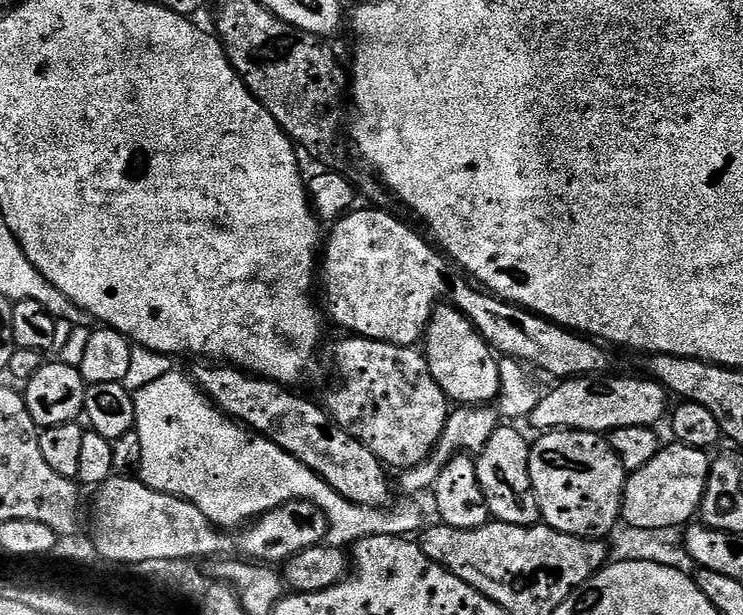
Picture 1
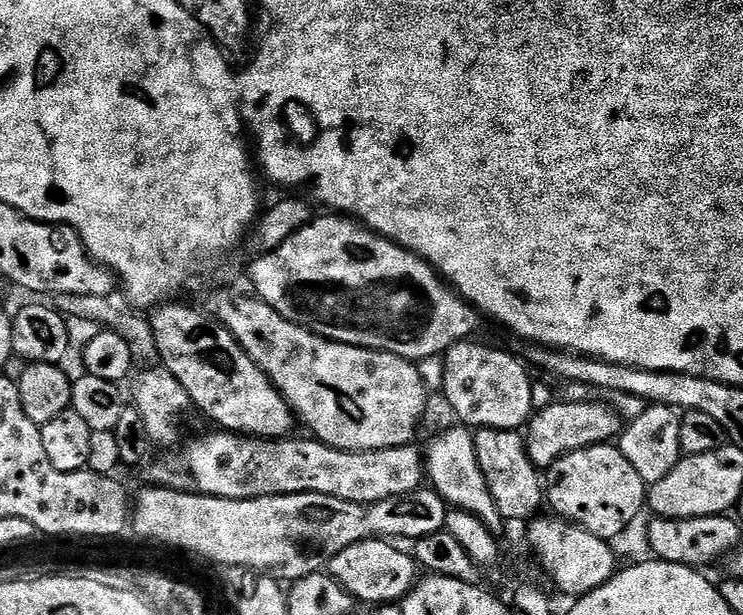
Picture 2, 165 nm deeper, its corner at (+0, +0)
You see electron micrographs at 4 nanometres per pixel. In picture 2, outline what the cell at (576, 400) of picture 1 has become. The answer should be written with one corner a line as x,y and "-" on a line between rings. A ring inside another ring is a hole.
595,399
580,402
553,402
537,411
526,425
528,453
537,469
546,470
558,458
575,448
589,448
591,444
615,441
622,431
622,419
607,403
596,404

